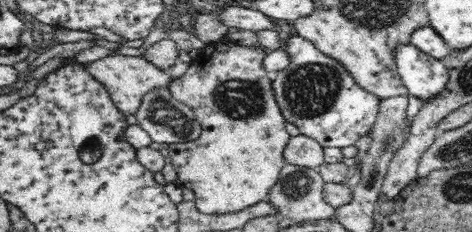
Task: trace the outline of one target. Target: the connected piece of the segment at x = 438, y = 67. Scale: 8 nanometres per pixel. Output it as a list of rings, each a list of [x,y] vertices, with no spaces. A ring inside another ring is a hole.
[[[411,40],[405,43],[398,41],[393,48],[393,57],[398,74],[402,77],[409,94],[419,96],[423,101],[434,93],[440,92],[445,87],[448,80],[448,71],[443,59],[438,59],[438,57],[433,57],[421,51],[412,44]]]

